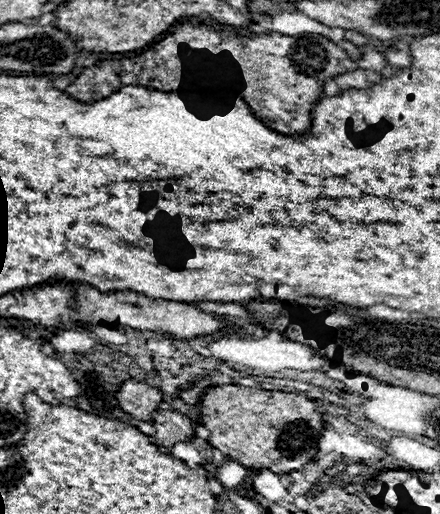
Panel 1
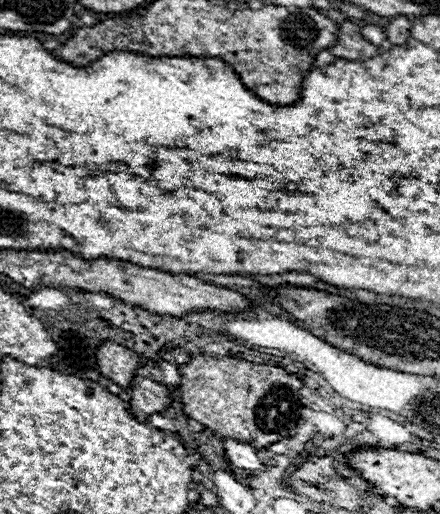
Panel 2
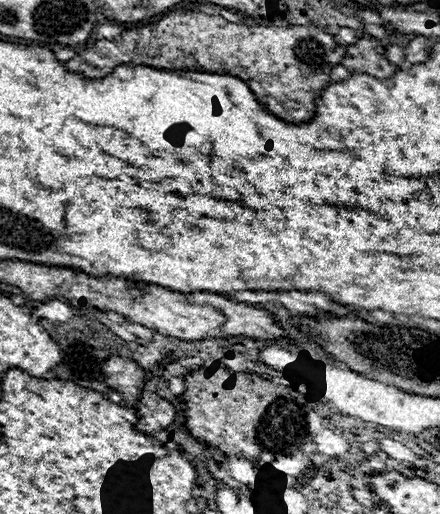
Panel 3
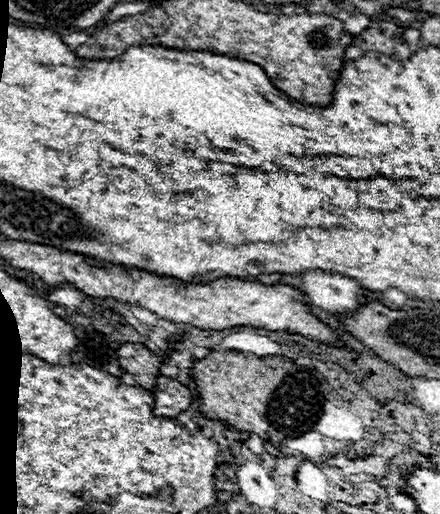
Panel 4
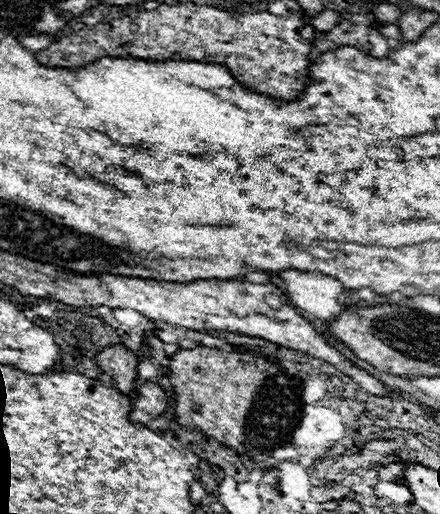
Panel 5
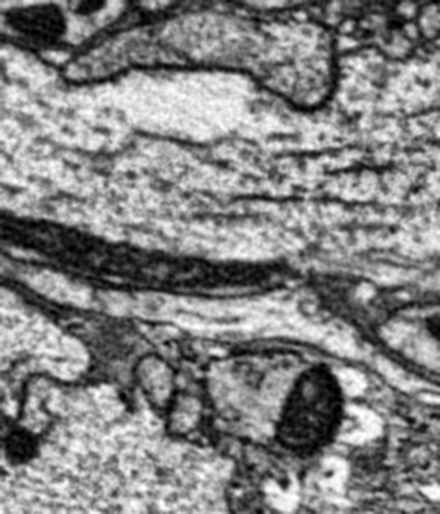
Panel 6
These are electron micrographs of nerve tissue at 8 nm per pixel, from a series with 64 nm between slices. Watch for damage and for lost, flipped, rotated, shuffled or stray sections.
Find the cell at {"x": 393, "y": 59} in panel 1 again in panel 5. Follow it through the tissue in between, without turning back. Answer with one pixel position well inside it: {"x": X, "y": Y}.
{"x": 412, "y": 24}

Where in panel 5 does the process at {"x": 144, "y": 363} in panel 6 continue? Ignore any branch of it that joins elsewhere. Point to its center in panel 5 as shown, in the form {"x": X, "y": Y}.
{"x": 118, "y": 361}

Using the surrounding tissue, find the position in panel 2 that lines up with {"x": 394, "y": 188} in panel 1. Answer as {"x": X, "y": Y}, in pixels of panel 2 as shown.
{"x": 379, "y": 161}

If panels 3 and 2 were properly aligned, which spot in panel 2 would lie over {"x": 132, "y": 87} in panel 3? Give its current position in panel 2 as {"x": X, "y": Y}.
{"x": 117, "y": 75}

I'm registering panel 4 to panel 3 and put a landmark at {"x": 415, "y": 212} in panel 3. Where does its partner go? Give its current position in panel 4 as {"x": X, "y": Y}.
{"x": 426, "y": 195}

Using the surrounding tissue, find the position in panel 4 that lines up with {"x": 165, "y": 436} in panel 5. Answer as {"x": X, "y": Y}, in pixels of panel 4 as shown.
{"x": 189, "y": 429}

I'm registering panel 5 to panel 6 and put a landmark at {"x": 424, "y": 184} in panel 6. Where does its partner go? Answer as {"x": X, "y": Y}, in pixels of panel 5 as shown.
{"x": 405, "y": 181}

